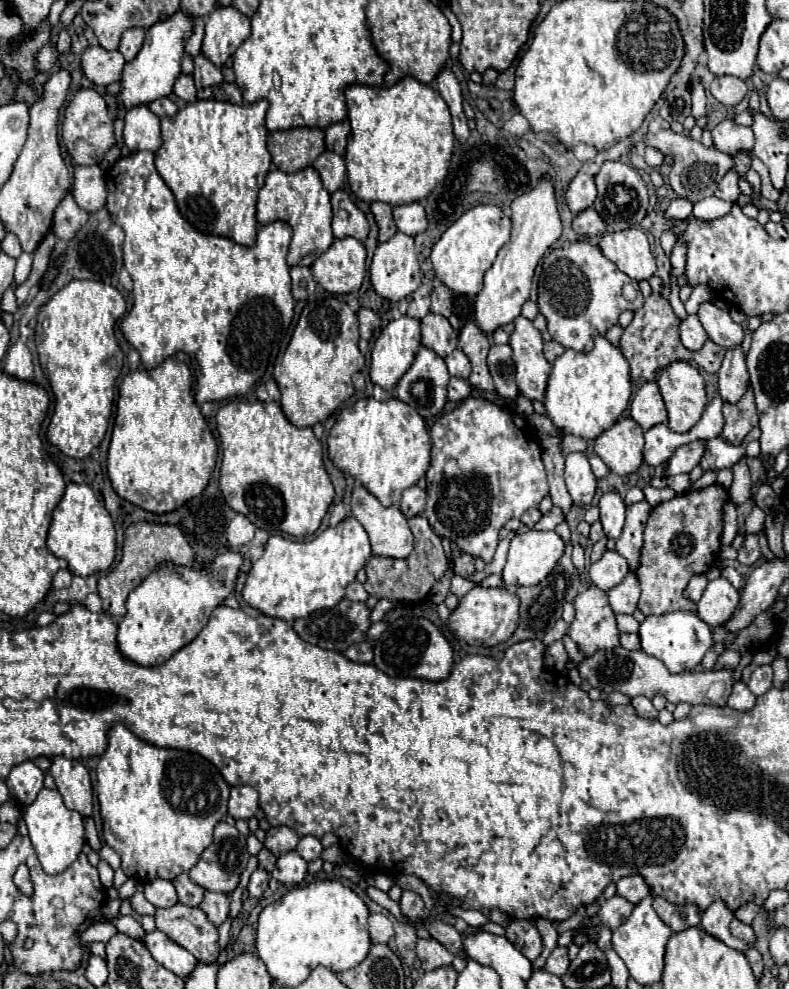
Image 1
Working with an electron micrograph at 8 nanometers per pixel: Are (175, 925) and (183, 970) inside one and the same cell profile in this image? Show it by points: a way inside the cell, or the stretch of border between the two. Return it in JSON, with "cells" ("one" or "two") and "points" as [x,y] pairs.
{"cells":"two","points":[[157,929],[165,933],[177,945],[187,949],[198,960]]}

